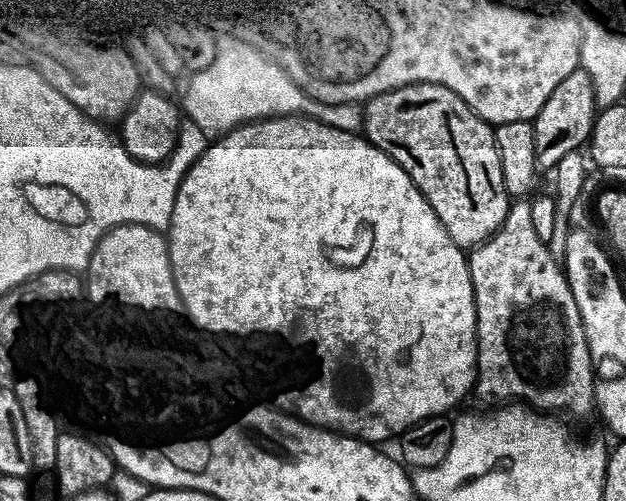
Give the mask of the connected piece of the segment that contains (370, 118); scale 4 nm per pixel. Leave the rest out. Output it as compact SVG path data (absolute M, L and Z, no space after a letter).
M417 83L416 85L406 85L405 87L397 87L393 91L385 91L381 95L370 98L362 106L362 128L361 133L366 140L385 155L389 155L400 167L405 171L405 175L409 175L409 179L413 179L413 183L421 191L423 198L429 203L429 207L433 207L433 211L437 215L437 219L441 219L441 223L445 227L445 231L449 231L449 239L453 239L453 243L457 243L460 249L470 251L482 241L487 241L501 227L501 223L507 218L507 210L509 208L509 194L503 176L501 175L501 155L497 151L497 143L495 142L495 130L488 122L474 113L468 105L463 102L459 96L453 91L449 91L440 85L433 83Z

